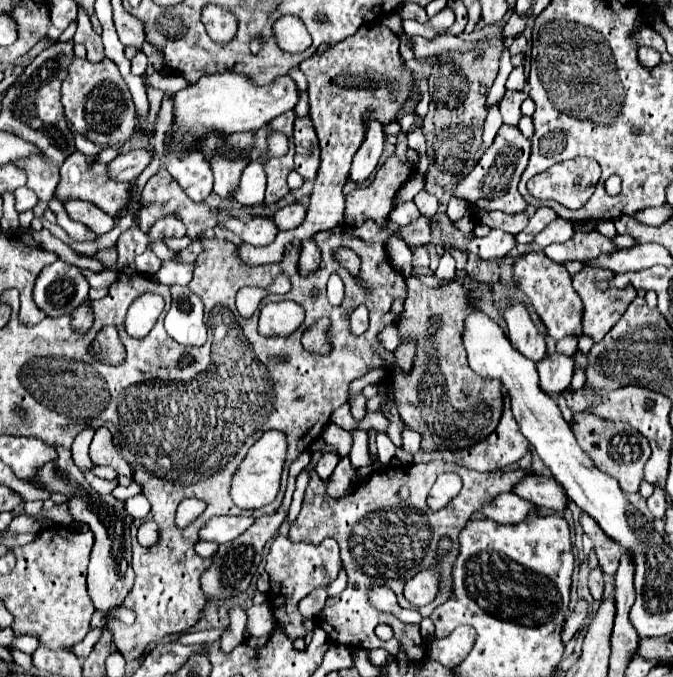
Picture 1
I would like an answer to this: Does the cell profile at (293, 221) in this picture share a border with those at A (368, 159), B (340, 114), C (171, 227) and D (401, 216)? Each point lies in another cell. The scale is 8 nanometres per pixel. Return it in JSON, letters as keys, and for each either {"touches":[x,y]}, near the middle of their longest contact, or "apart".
{"A":"apart","B":{"touches":[296,226]},"C":"apart","D":"apart"}

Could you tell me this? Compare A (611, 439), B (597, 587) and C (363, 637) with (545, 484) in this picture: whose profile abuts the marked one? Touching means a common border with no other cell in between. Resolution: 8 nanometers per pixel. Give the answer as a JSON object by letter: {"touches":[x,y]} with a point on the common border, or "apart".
{"A":"apart","B":"apart","C":{"touches":[517,482]}}

